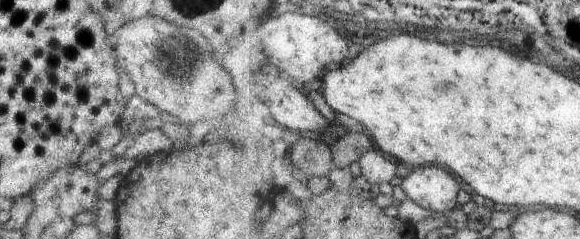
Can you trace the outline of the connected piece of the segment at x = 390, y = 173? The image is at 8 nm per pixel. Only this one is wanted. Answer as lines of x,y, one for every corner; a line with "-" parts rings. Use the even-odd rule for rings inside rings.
373,149
361,157
362,178
374,186
382,186
394,180
398,174
398,161

